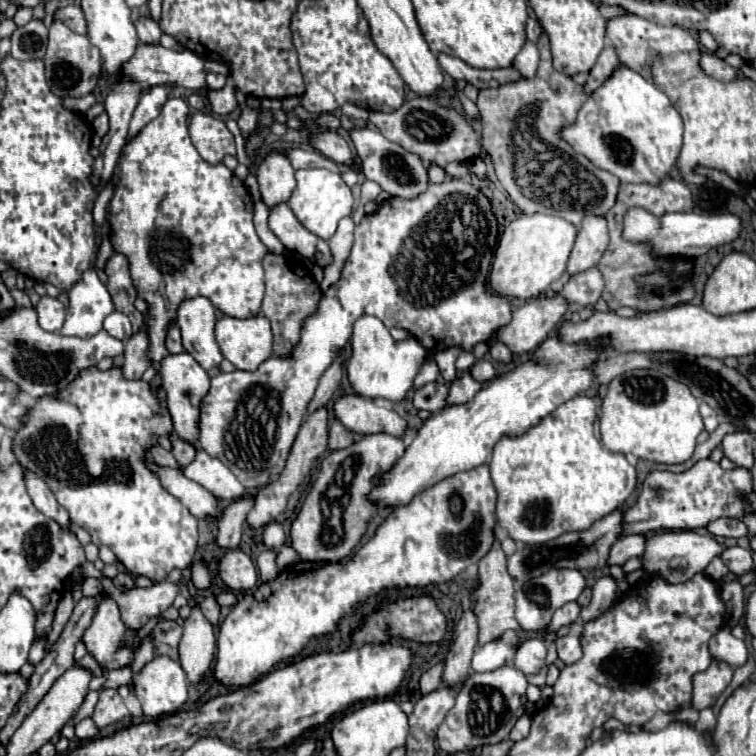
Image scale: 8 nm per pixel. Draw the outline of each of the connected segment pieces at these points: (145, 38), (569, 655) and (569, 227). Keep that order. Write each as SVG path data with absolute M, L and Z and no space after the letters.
M139 18L135 22L135 26L137 26L137 34L139 34L141 44L151 44L151 46L159 44L159 40L161 40L161 28L157 26L155 20L151 20L151 18Z
M563 636L557 638L557 654L565 664L573 664L581 658L581 644L577 636Z
M521 214L501 234L493 260L489 284L493 292L521 300L537 298L565 272L569 254L577 238L577 226L551 214Z

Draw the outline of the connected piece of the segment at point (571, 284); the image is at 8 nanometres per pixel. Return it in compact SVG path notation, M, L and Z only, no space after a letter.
M591 268L571 276L565 288L561 290L561 296L565 296L571 304L593 306L601 298L603 288L605 288L605 280L601 272L597 268Z

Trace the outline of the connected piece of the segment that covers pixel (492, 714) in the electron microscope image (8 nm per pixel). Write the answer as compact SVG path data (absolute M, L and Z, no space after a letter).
M501 666L491 672L471 674L463 682L455 706L447 712L445 720L439 724L437 742L441 750L457 754L467 750L479 750L487 744L497 744L509 738L509 732L513 730L515 722L525 714L523 696L527 686L529 684L525 674L515 666Z

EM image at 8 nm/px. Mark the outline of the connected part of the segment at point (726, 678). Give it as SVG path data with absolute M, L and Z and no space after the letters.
M713 660L705 672L695 674L693 700L691 700L693 708L703 710L707 706L713 706L719 694L729 686L731 678L733 678L733 668L721 660Z

